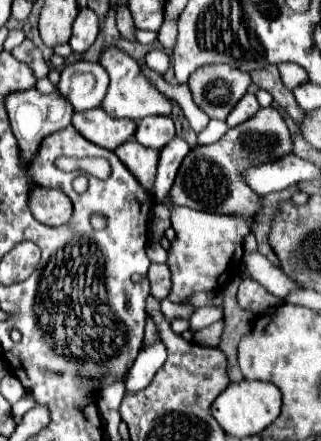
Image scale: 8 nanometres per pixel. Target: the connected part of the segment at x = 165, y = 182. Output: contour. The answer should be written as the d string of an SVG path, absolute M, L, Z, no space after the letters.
M173 138L167 146L161 148L161 158L159 158L159 170L157 170L157 178L153 184L153 198L157 202L163 200L163 196L171 190L171 184L175 180L177 168L181 166L183 158L189 154L189 144L181 138Z

